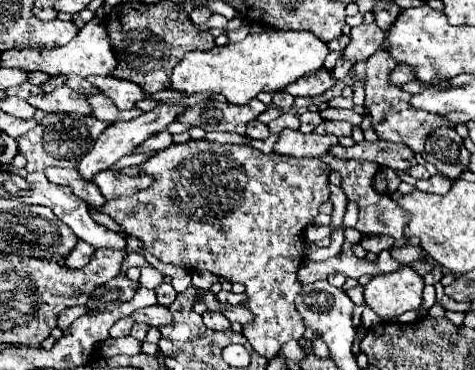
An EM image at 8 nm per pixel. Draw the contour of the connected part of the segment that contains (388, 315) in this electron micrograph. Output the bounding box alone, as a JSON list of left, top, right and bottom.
[364,267,424,319]

